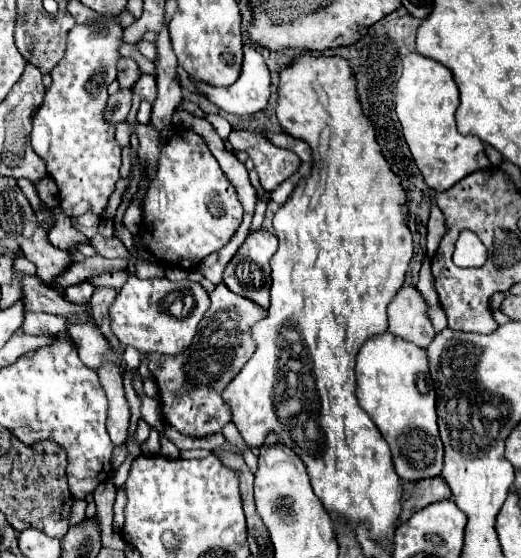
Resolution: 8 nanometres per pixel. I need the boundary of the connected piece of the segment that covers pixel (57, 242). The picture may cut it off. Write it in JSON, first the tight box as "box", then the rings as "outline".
{"box":[49,204,91,250],"outline":[[[59,204],[53,208],[55,226],[49,230],[49,240],[53,242],[53,246],[57,246],[61,250],[71,250],[77,244],[91,244],[91,240],[87,236],[83,236],[79,230],[75,230],[71,226],[71,220],[59,208],[61,208]]]}

